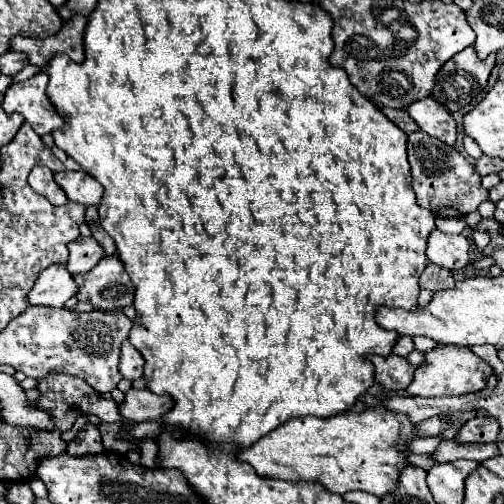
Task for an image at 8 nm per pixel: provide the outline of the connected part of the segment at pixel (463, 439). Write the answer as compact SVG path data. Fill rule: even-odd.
M477 416L469 420L457 434L457 442L469 444L469 442L495 442L499 438L501 426L495 418L489 416Z

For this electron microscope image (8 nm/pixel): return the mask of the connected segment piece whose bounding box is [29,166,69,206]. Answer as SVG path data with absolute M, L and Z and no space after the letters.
M35 166L29 174L29 184L35 192L45 196L53 206L61 206L61 204L69 202L69 198L61 190L61 186L57 186L57 182L53 180L53 172L47 166Z

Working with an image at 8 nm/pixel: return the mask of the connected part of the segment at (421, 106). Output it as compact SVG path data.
M431 96L417 100L407 108L407 112L419 124L419 128L429 136L435 136L447 144L455 144L457 124L449 114L449 110L441 106L437 100L433 100Z

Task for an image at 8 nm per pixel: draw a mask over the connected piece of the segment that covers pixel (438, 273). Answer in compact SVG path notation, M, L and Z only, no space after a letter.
M427 264L421 278L419 278L419 286L427 288L431 292L435 290L445 290L445 288L453 288L455 286L455 278L449 270L445 270L443 266L435 266L435 264Z

